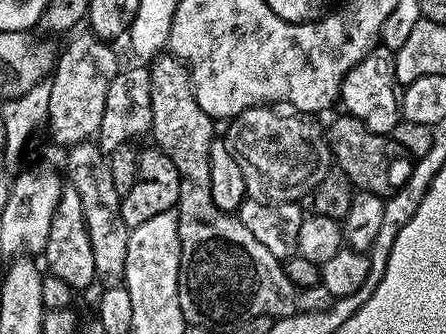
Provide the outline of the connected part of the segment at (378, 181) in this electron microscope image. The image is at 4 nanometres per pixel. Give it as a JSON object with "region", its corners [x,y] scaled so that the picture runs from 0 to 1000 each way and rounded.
{"region":[[[765,344],[731,383],[742,470],[756,506],[767,512],[805,572],[839,578],[859,593],[883,587],[922,527],[926,476],[877,410],[832,395],[796,347]]]}

